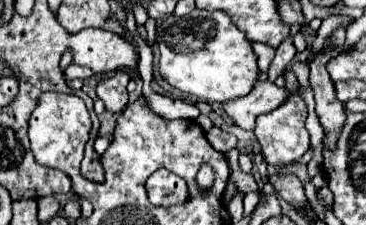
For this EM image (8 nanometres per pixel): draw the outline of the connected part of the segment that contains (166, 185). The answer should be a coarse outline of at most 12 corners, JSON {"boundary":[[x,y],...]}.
{"boundary":[[158,169],[146,181],[148,199],[158,207],[184,205],[186,181]]}

